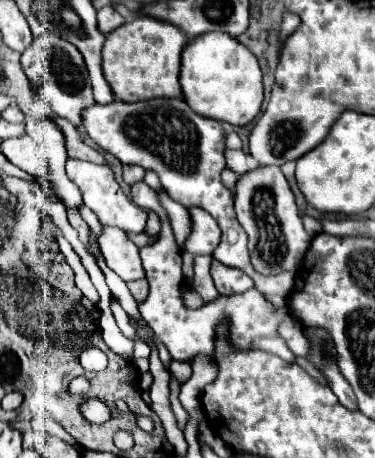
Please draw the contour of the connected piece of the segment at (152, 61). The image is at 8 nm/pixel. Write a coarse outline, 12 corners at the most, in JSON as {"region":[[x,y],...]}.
{"region":[[135,16],[103,46],[115,98],[179,98],[173,24]]}

